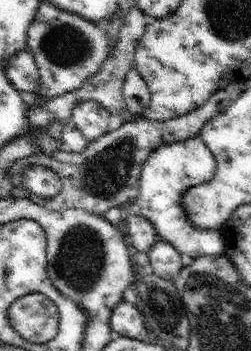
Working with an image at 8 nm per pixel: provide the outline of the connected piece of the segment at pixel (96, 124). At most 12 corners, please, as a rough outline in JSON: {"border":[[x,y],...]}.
{"border":[[82,101],[71,122],[93,142],[110,130],[110,113],[97,101]]}

